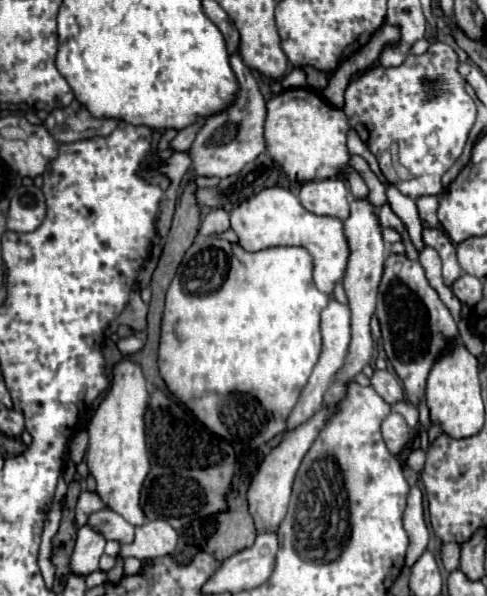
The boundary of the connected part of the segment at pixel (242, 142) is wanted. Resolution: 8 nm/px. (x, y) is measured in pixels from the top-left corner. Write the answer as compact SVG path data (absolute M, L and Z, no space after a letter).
M235 52L231 56L231 68L241 84L237 100L231 108L223 110L221 114L215 114L207 118L205 126L197 132L189 156L193 162L193 170L197 176L217 176L217 178L227 178L237 174L245 164L253 162L259 154L265 152L265 138L263 138L263 124L265 124L265 100L259 92L257 80L251 74L251 68L247 68L241 60L241 56Z

